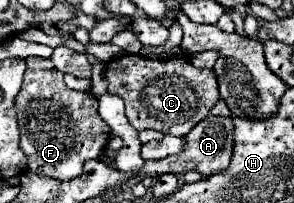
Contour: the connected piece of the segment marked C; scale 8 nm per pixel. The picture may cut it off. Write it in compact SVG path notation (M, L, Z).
M125 54L107 64L105 76L109 80L109 92L123 98L125 116L135 130L151 128L163 134L185 136L211 112L219 100L215 74L207 68L195 68L185 56L155 60Z

